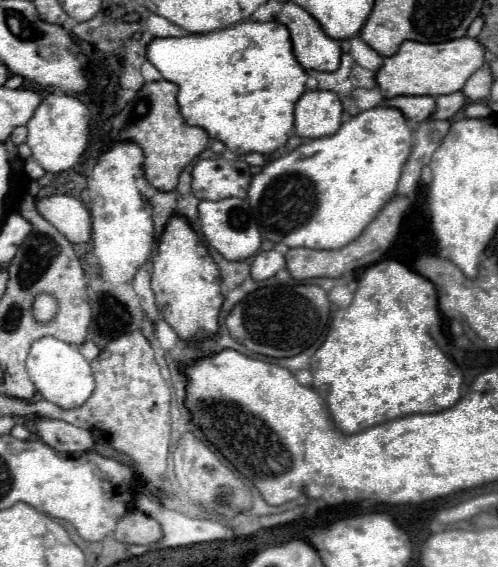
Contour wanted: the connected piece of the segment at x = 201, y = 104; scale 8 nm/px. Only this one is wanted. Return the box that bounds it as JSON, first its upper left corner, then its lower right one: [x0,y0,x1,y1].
[146,20,308,154]

